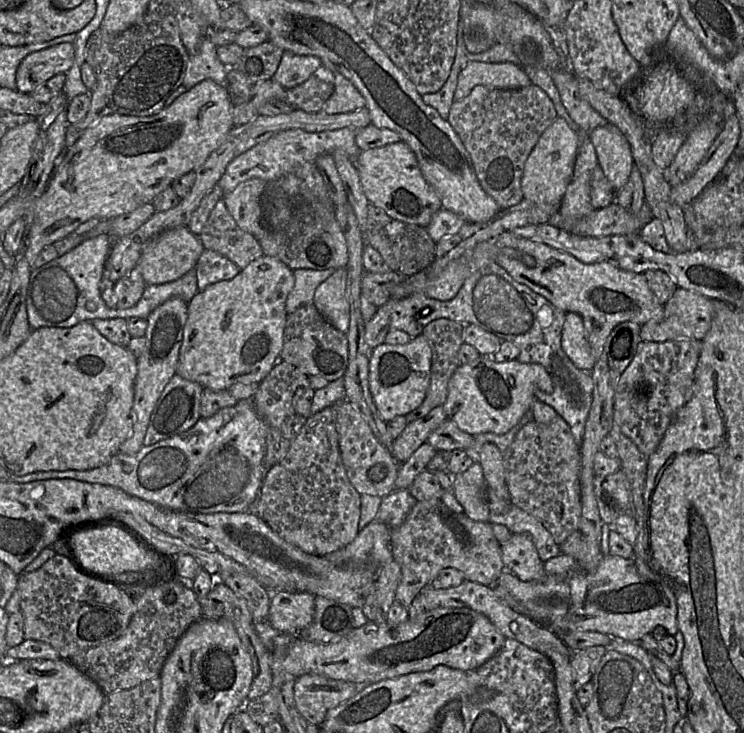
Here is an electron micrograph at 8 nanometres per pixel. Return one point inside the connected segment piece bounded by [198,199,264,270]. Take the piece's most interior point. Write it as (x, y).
(221, 234)

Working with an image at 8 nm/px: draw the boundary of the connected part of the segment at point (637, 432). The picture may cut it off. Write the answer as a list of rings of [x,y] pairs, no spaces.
[[[641,341],[637,352],[618,379],[614,397],[614,421],[648,457],[658,447],[676,413],[690,399],[702,341]]]

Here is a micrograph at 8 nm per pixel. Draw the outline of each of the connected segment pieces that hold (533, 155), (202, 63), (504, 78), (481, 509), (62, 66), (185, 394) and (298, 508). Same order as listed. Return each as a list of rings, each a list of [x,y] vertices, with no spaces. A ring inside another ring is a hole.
[[[557,117],[542,133],[525,162],[521,179],[524,200],[531,201],[548,212],[558,208],[573,176],[579,144],[578,134],[566,120]]]
[[[210,29],[203,37],[199,52],[190,57],[183,81],[186,91],[207,79],[222,87],[226,83],[228,68],[217,57],[217,47],[211,40],[212,30],[215,29]]]
[[[469,62],[459,73],[454,99],[468,96],[477,85],[497,89],[518,89],[532,84],[520,65],[514,63]]]
[[[480,463],[456,475],[452,492],[462,505],[463,512],[477,522],[488,522],[490,509],[486,499],[487,484]]]
[[[60,43],[27,55],[16,71],[16,90],[30,95],[53,76],[65,74],[74,58],[72,43]]]
[[[177,373],[162,391],[151,413],[144,446],[171,438],[193,427],[201,418],[203,387]]]
[[[336,406],[311,415],[292,441],[286,455],[266,470],[255,501],[256,514],[286,542],[306,553],[324,556],[351,543],[359,533],[361,495],[351,485],[342,463],[336,430]]]

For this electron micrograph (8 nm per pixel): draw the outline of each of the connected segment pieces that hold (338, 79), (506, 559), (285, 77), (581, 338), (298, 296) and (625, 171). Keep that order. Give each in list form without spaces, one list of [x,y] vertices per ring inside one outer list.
[[[333,72],[334,92],[324,104],[321,112],[340,114],[366,107],[366,101],[358,89],[343,75]]]
[[[512,534],[501,544],[501,556],[505,571],[521,581],[543,581],[546,578],[544,562],[527,534]]]
[[[284,51],[272,80],[290,89],[305,82],[321,65],[318,57]]]
[[[566,312],[561,346],[577,368],[591,373],[597,359],[593,356],[587,340],[583,319],[577,313]]]
[[[296,269],[293,270],[295,284],[289,293],[285,310],[287,315],[293,314],[302,306],[312,304],[316,288],[324,282],[335,270],[311,270]]]
[[[607,123],[589,133],[598,164],[618,192],[629,179],[634,160],[629,142],[613,124]]]

